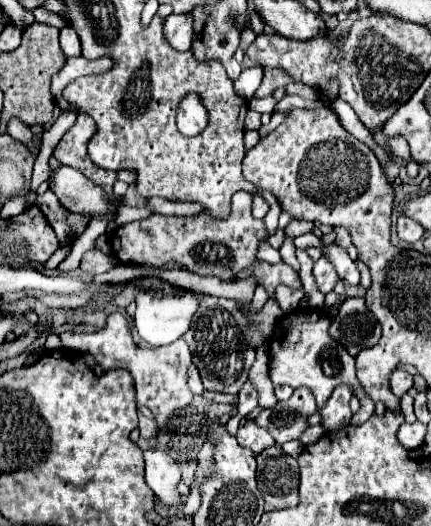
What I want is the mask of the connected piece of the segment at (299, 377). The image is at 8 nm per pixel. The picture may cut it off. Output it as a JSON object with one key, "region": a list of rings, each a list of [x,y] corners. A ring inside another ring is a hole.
{"region":[[[294,310],[286,314],[280,320],[280,326],[276,326],[274,334],[268,338],[268,378],[272,380],[274,386],[282,384],[288,384],[292,388],[308,386],[314,392],[318,406],[322,406],[330,398],[336,386],[348,384],[352,386],[354,396],[360,400],[360,410],[354,416],[356,424],[364,424],[374,414],[374,402],[366,396],[366,392],[356,380],[354,358],[346,352],[344,346],[330,338],[328,334],[330,322],[332,322],[330,316],[320,310]]]}

